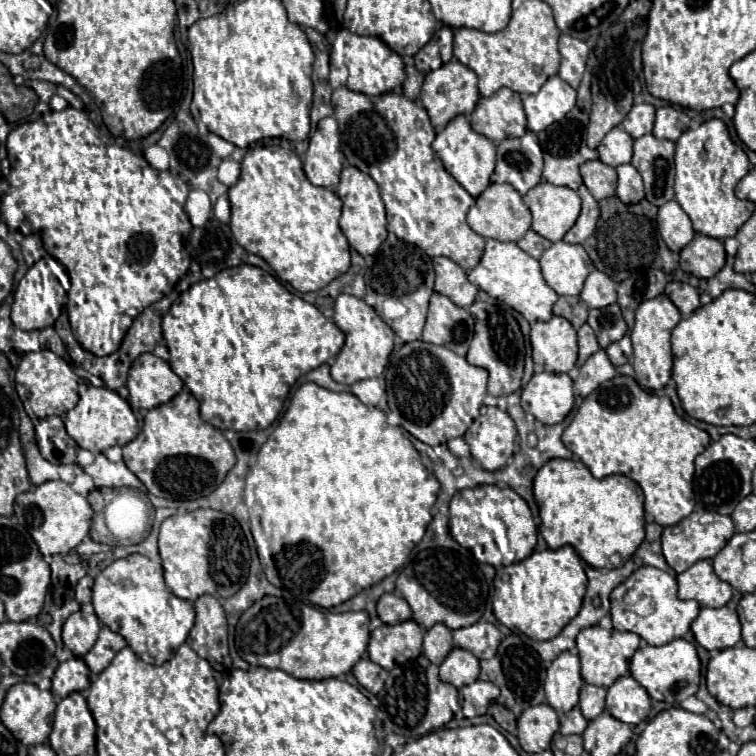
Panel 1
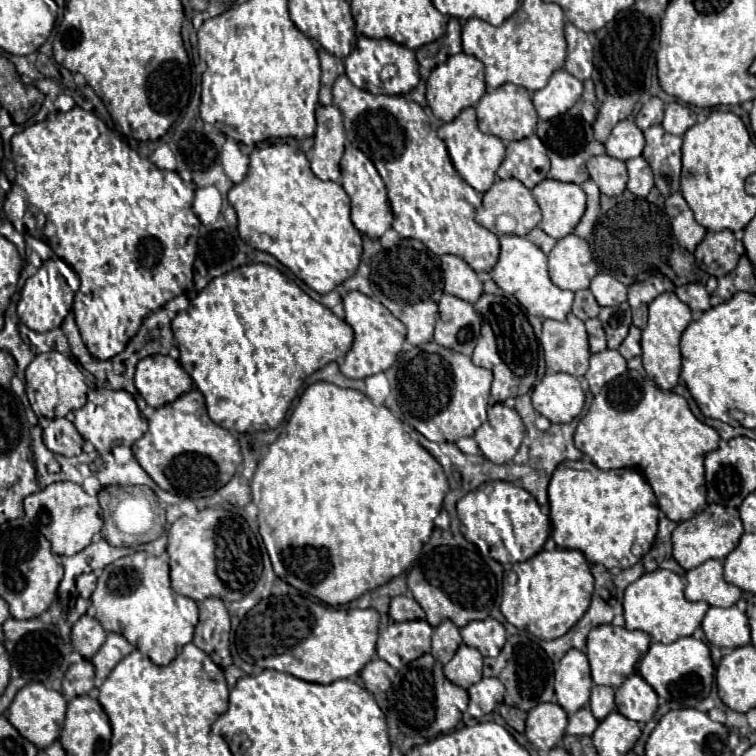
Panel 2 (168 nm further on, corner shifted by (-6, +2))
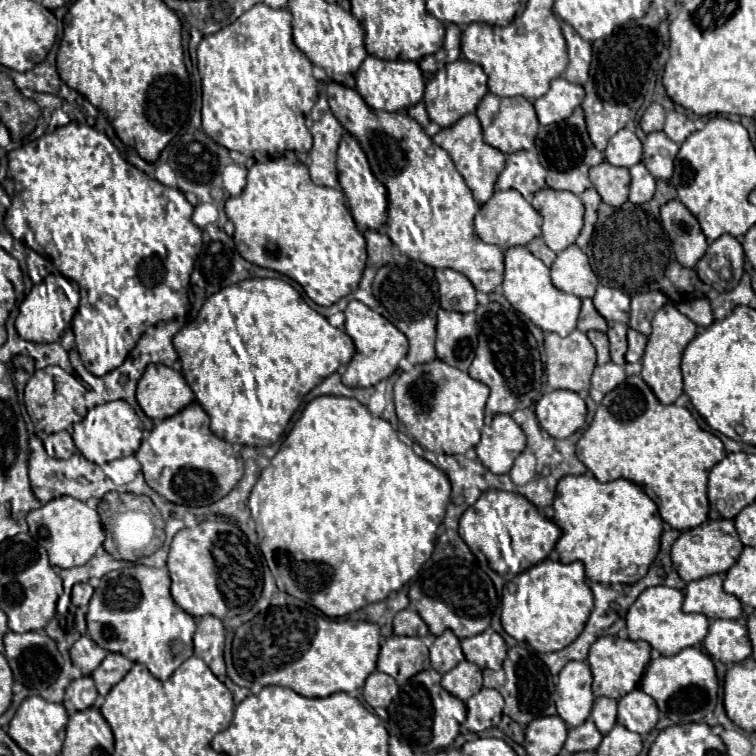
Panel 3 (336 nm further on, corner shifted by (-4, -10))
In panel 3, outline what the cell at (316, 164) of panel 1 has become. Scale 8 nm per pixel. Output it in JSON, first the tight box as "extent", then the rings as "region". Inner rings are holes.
{"extent":[306,96,344,186],"region":[[[324,96],[318,98],[310,114],[306,116],[306,126],[314,138],[314,146],[308,152],[310,156],[308,170],[312,182],[318,186],[336,186],[338,184],[336,150],[344,136],[344,128],[332,114],[328,100]]]}

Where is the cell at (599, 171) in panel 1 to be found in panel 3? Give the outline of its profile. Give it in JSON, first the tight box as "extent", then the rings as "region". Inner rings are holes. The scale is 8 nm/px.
{"extent":[590,162,630,206],"region":[[[602,162],[590,168],[590,180],[606,204],[622,206],[628,200],[630,172],[626,168]]]}

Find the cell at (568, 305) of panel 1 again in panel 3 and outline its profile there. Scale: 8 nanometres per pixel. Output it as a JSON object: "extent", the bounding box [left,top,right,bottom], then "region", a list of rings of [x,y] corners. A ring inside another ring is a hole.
{"extent":[578,298,608,332],"region":[[[590,298],[582,300],[582,312],[580,312],[580,318],[578,318],[578,330],[582,330],[582,332],[588,332],[588,330],[606,332],[608,330],[608,322],[604,320],[604,316],[598,314],[598,310],[594,308]]]}

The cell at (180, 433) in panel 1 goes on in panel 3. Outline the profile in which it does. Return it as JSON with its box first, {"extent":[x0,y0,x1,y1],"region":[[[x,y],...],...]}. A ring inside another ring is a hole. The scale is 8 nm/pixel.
{"extent":[136,402,244,506],"region":[[[192,402],[176,416],[156,424],[136,452],[136,458],[140,460],[142,474],[152,490],[174,504],[186,506],[208,506],[224,498],[244,474],[242,460],[232,444],[210,430],[208,414],[198,402]]]}

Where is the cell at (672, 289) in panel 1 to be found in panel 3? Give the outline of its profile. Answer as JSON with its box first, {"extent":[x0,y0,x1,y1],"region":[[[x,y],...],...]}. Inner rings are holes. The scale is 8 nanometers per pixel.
{"extent":[676,298,714,326],"region":[[[700,298],[700,300],[690,300],[690,302],[682,302],[676,306],[684,316],[688,316],[694,324],[698,326],[710,326],[714,322],[714,316],[712,316],[712,308],[710,308],[710,302],[706,298]]]}

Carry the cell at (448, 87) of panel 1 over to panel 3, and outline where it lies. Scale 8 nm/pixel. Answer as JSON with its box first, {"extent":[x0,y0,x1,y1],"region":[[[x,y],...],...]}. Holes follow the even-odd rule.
{"extent":[424,60,488,128],"region":[[[456,60],[452,64],[446,64],[431,77],[426,86],[424,104],[426,104],[426,112],[428,112],[430,120],[440,124],[442,128],[448,128],[456,120],[460,120],[460,116],[474,112],[478,102],[484,98],[484,94],[488,94],[486,82],[488,82],[488,78],[486,78],[484,70],[474,62]]]}

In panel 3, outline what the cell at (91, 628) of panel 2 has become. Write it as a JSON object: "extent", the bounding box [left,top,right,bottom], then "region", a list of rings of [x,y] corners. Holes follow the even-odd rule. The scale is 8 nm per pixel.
{"extent":[70,634,106,676],"region":[[[86,634],[70,648],[72,664],[78,666],[84,676],[90,676],[90,674],[100,666],[100,662],[104,660],[104,656],[106,656],[106,650],[100,648],[100,646],[98,646],[90,636],[86,636]]]}

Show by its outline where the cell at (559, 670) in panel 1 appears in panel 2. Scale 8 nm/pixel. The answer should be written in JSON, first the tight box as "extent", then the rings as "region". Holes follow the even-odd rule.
{"extent":[554,650,592,716],"region":[[[570,650],[560,660],[554,674],[557,703],[570,716],[588,704],[590,688],[592,688],[592,678],[590,678],[590,666],[586,654],[580,650]]]}

